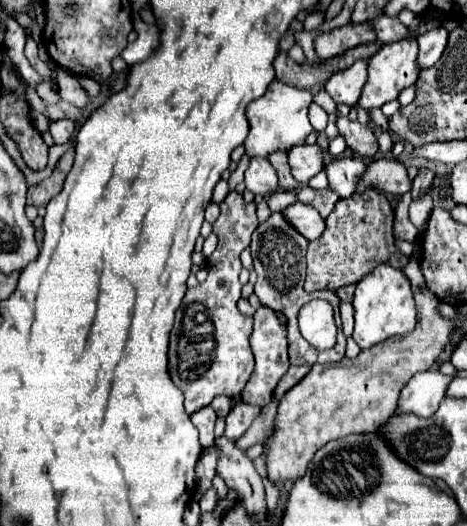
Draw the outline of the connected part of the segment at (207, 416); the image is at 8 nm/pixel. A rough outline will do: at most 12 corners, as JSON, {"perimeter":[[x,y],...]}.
{"perimeter":[[213,407],[191,415],[205,449],[215,441]]}

